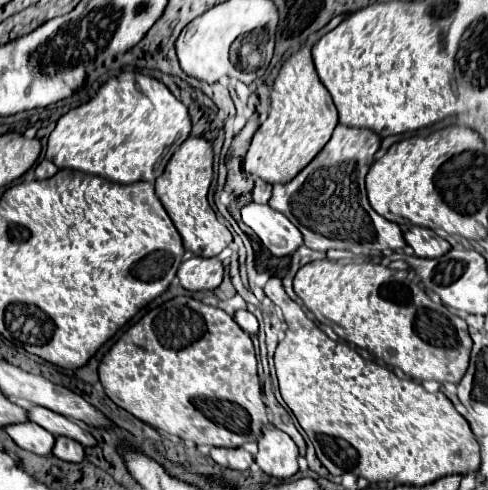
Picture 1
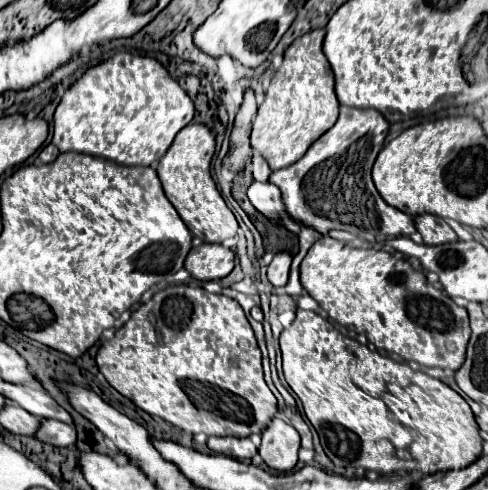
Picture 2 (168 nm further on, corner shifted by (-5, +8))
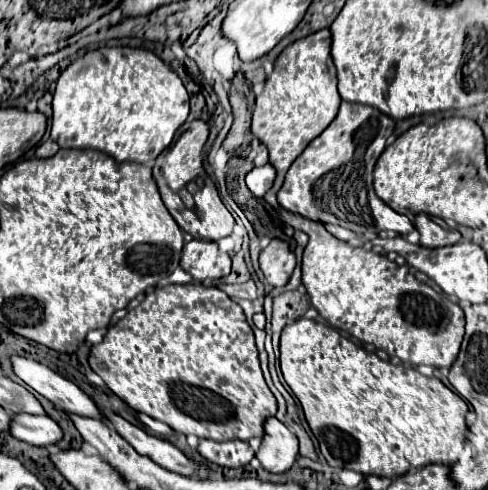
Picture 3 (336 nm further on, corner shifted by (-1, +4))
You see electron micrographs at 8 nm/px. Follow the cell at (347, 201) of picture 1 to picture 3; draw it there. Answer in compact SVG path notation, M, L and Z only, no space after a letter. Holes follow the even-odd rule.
M342 102L338 116L332 124L316 136L308 148L292 162L278 192L282 208L322 224L338 224L362 236L364 232L394 230L406 236L414 224L384 204L372 186L374 164L386 148L388 136L394 132L396 122L380 110L364 104Z

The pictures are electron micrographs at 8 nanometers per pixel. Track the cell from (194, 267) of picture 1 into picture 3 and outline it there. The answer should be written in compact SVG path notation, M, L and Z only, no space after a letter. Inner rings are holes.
M192 240L182 248L180 266L198 282L218 280L230 274L230 256L220 252L216 242Z

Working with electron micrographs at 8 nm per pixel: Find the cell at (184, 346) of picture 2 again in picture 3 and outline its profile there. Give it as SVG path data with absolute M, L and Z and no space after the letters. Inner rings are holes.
M190 282L190 284L166 284L162 288L154 288L152 292L146 294L146 298L132 310L128 310L128 314L116 324L110 326L108 332L104 334L104 340L96 346L92 346L90 350L90 368L106 382L106 386L118 396L122 398L130 408L144 412L164 424L168 424L172 430L180 432L180 434L194 434L198 438L212 438L216 442L224 442L224 440L250 440L252 436L262 436L262 424L266 422L266 418L276 414L276 398L270 392L268 384L264 382L262 370L260 370L260 360L258 360L258 350L254 344L254 334L252 328L246 322L246 316L242 312L242 308L230 300L230 296L226 292L222 292L216 286L204 286L200 282Z

